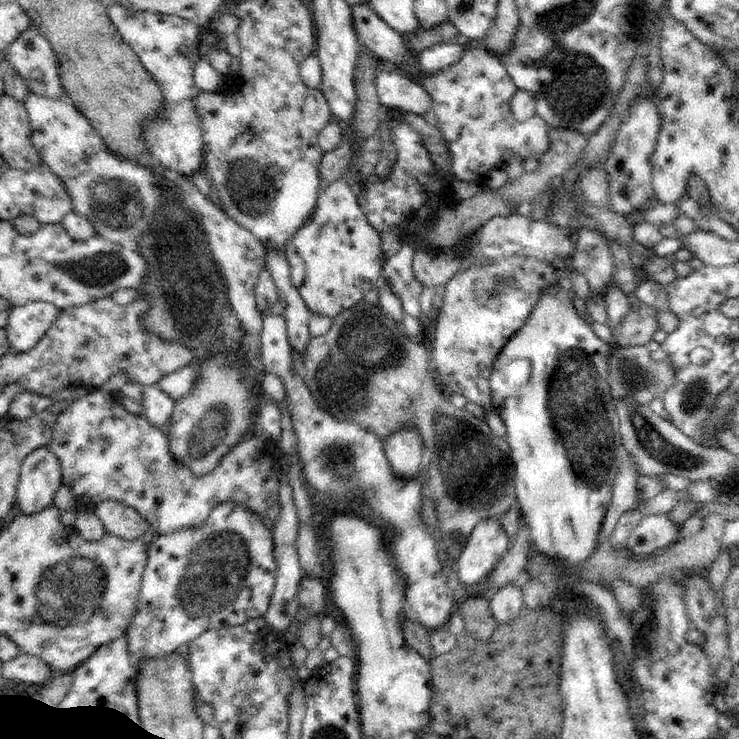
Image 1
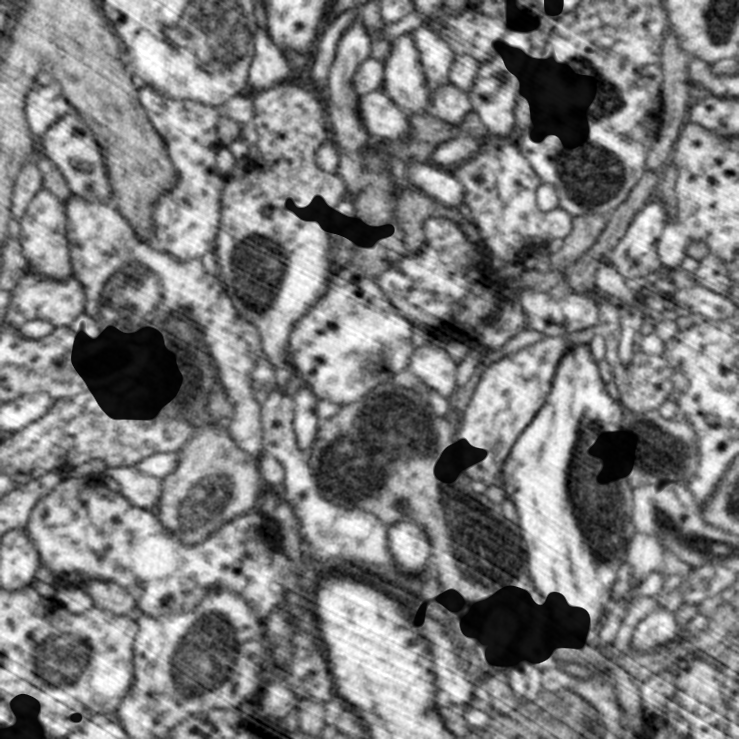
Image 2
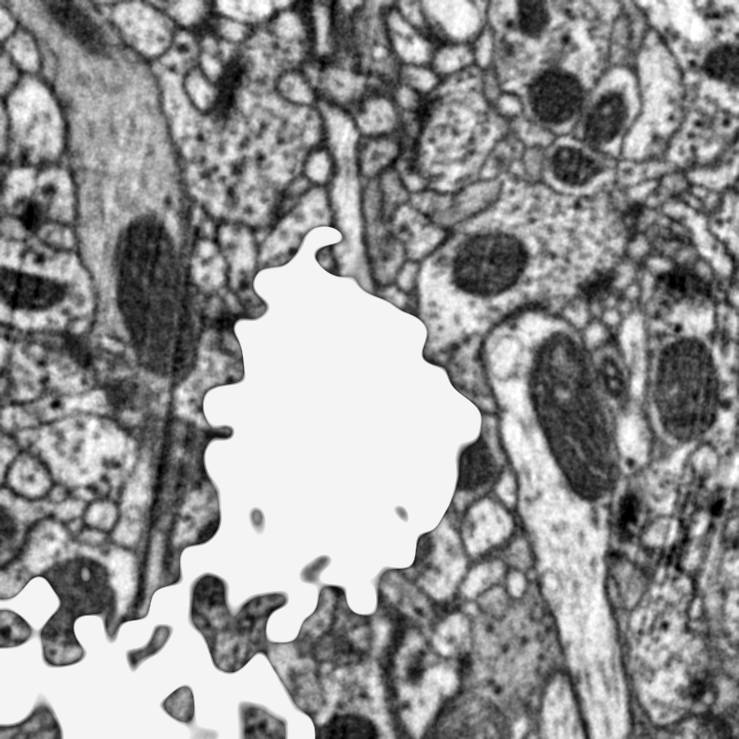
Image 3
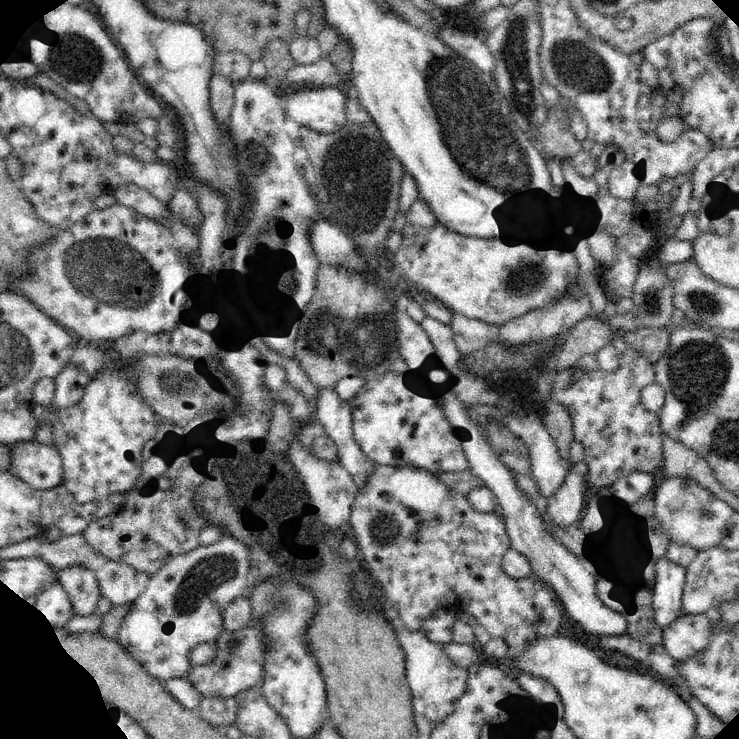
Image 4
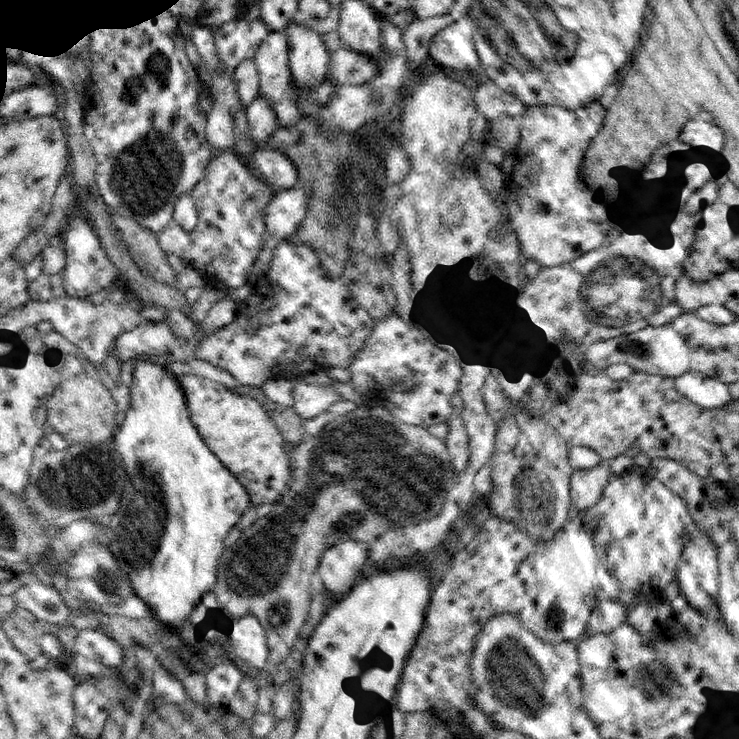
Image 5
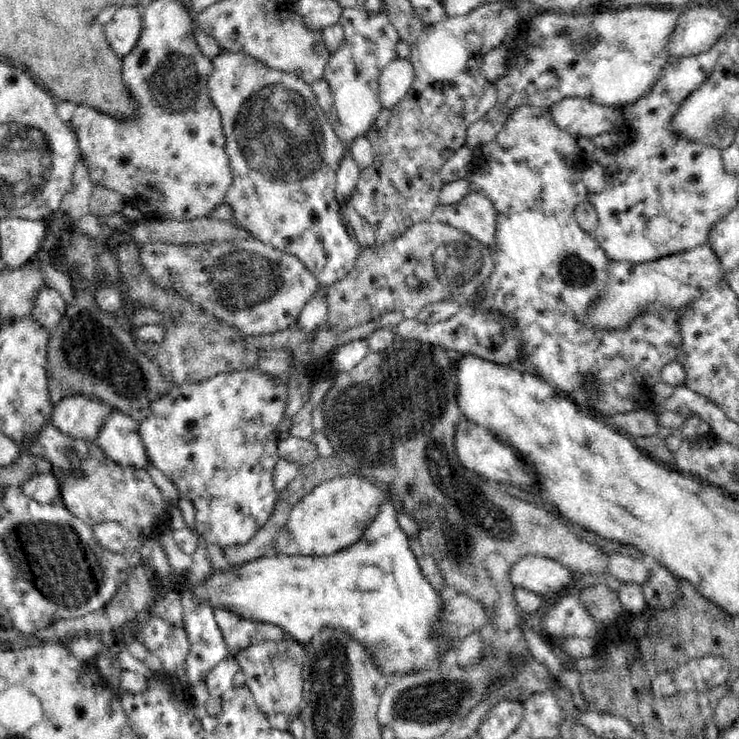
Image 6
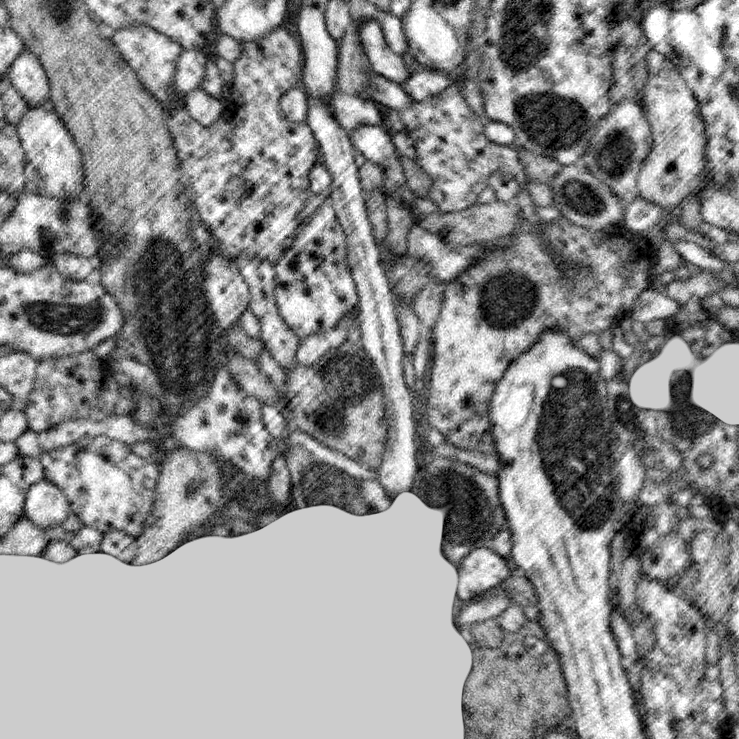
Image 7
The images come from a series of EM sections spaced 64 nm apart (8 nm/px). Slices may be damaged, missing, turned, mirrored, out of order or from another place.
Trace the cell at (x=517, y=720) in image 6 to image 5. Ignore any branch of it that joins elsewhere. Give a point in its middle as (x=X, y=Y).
(x=96, y=647)

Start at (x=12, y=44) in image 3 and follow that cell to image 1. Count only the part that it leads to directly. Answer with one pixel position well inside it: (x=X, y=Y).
(x=31, y=57)

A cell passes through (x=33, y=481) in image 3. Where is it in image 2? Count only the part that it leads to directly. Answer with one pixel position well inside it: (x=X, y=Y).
(x=18, y=561)

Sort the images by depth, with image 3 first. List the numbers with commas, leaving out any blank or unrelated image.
3, 7, 4, 1, 2, 5, 6

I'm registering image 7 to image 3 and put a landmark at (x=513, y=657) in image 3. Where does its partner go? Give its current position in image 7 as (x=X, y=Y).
(x=508, y=683)

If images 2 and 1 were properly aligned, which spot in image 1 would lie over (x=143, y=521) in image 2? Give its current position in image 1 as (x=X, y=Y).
(x=158, y=445)

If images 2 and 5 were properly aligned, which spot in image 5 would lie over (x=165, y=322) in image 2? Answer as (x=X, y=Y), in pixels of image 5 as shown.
(x=581, y=322)

